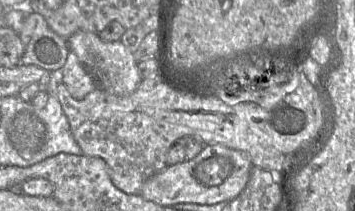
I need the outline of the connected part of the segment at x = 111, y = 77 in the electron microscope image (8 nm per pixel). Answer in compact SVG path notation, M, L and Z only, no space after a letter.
M78 30L68 39L69 50L74 52L84 69L92 76L98 88L105 92L123 97L133 93L141 84L138 62L134 54L129 51L121 40L106 42L100 39L97 33Z

